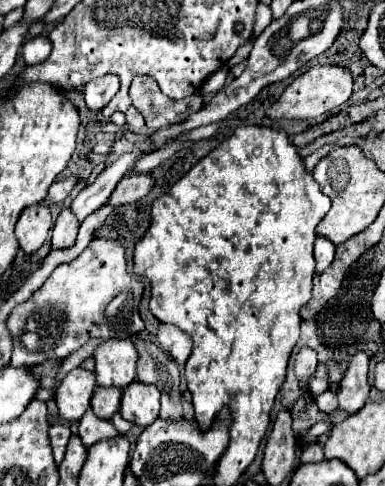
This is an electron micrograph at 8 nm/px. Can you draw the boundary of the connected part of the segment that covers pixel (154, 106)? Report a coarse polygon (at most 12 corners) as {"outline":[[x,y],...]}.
{"outline":[[137,75],[129,97],[151,131],[183,123],[203,107],[193,93],[165,97],[157,81]]}

